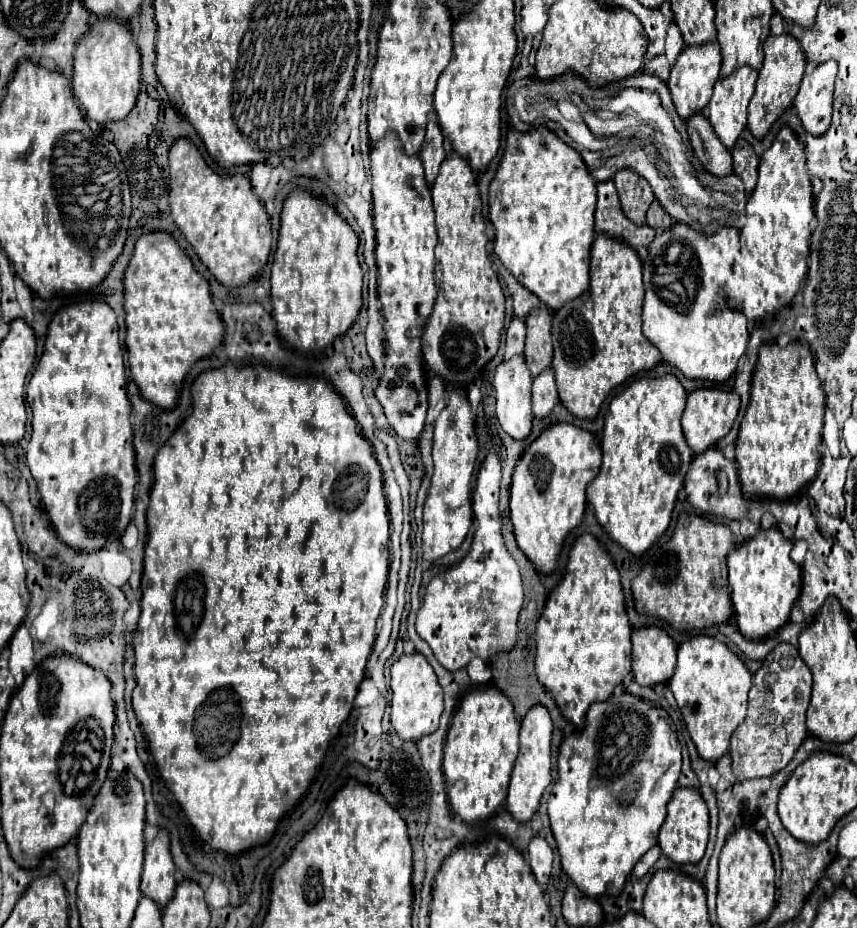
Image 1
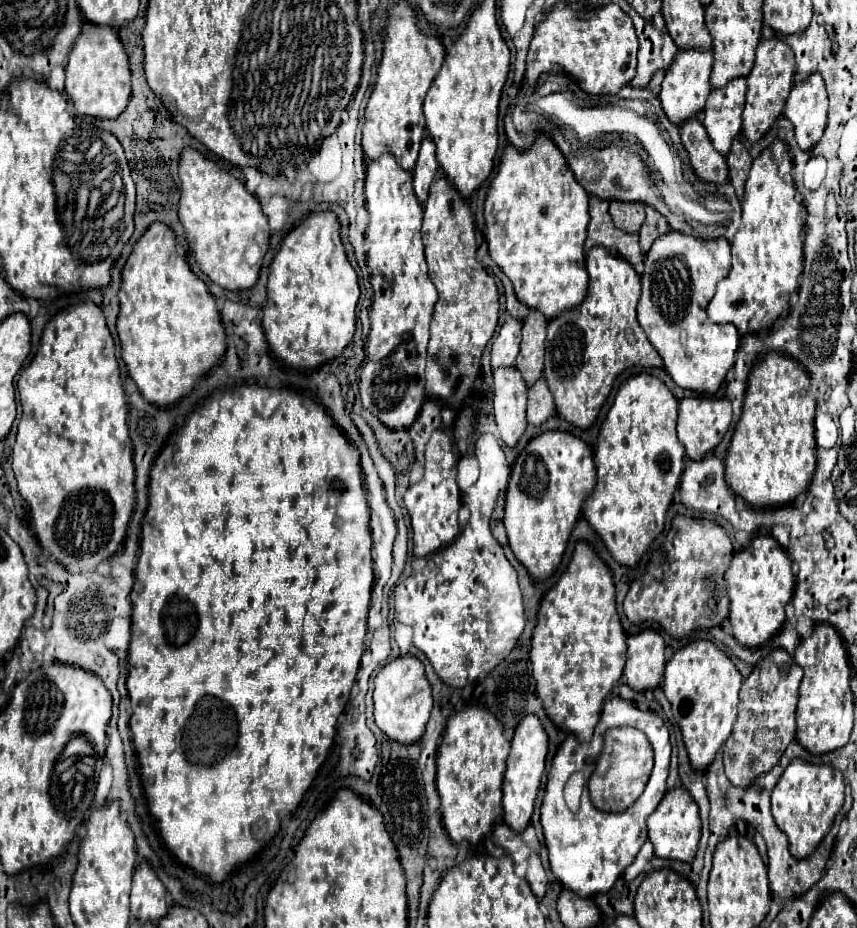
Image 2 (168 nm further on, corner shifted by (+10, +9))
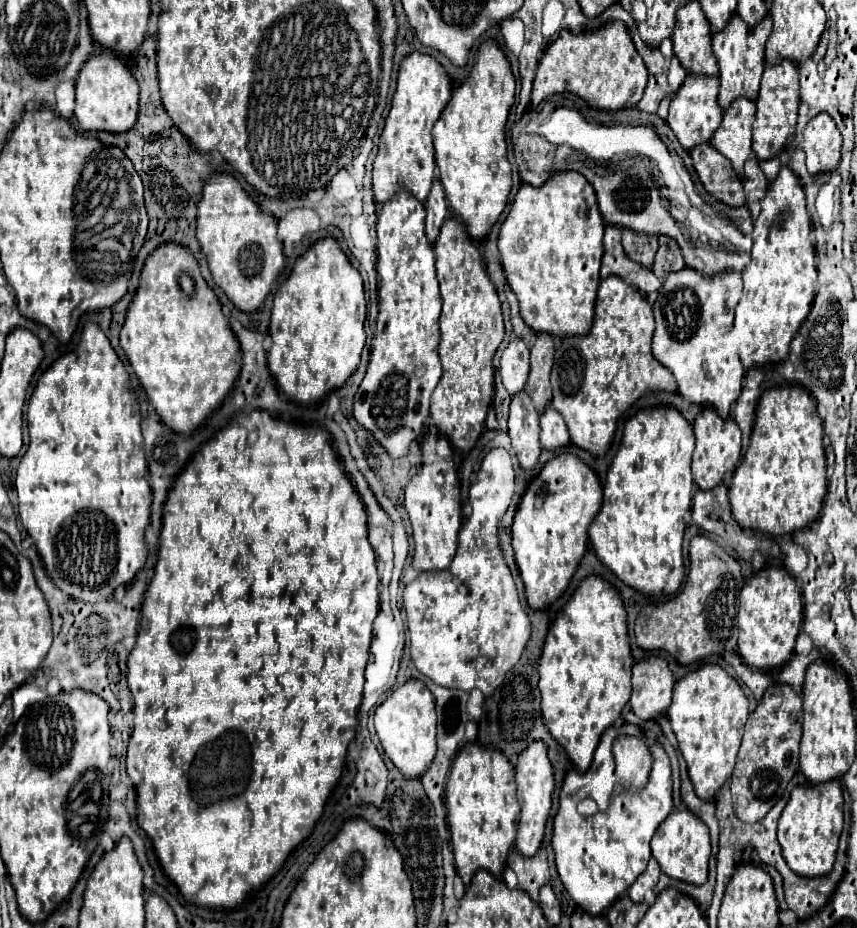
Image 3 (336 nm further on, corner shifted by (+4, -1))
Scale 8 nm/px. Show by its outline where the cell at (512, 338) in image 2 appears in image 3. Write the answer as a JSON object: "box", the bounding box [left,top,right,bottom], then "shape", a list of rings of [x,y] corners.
{"box":[500,338,530,394],"shape":[[[512,338],[510,344],[504,348],[500,358],[500,376],[502,384],[510,394],[516,394],[524,388],[528,370],[530,370],[530,350],[522,338]]]}

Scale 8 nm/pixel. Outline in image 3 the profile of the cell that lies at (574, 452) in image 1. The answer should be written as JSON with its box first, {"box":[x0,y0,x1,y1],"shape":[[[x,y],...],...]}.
{"box":[512,454,602,610],"shape":[[[558,454],[530,480],[512,524],[512,548],[526,586],[530,608],[540,610],[554,602],[576,572],[588,548],[588,526],[602,504],[602,486],[596,472],[574,454]]]}

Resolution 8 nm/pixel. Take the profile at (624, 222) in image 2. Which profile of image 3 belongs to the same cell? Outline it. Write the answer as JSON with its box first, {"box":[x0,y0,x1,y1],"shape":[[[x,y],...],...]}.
{"box":[622,230,658,266],"shape":[[[622,230],[622,246],[624,246],[624,252],[634,262],[642,266],[650,266],[658,250],[658,236],[638,234],[634,230]]]}

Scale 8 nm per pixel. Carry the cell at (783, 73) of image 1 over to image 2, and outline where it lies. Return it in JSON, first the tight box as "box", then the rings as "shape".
{"box":[742,38,796,142],"shape":[[[780,38],[760,40],[758,50],[756,50],[754,68],[752,68],[750,76],[746,78],[748,94],[746,94],[746,108],[742,114],[742,128],[750,142],[758,142],[762,136],[766,136],[766,132],[770,130],[774,120],[782,114],[786,98],[794,84],[794,74],[796,74],[794,52]]]}

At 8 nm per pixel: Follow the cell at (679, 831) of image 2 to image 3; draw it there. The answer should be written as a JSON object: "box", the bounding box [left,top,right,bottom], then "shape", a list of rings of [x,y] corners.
{"box":[652,810,710,884],"shape":[[[676,810],[666,816],[662,826],[658,826],[652,838],[652,856],[658,860],[664,874],[690,884],[704,884],[708,878],[708,858],[710,858],[710,836],[706,826],[690,810]]]}

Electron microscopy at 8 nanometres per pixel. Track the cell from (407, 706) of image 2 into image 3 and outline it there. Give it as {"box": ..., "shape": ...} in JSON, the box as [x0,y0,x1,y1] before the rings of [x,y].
{"box":[374,678,436,778],"shape":[[[410,678],[392,690],[374,712],[376,734],[386,756],[406,778],[418,778],[430,766],[436,754],[436,700],[422,680]]]}

